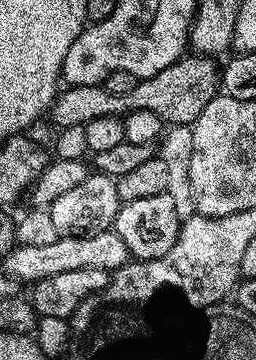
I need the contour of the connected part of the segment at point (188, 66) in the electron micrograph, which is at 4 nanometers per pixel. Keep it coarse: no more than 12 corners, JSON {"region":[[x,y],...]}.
{"region":[[185,55],[130,95],[103,85],[61,88],[57,130],[134,111],[191,126],[218,96],[221,70]]}

